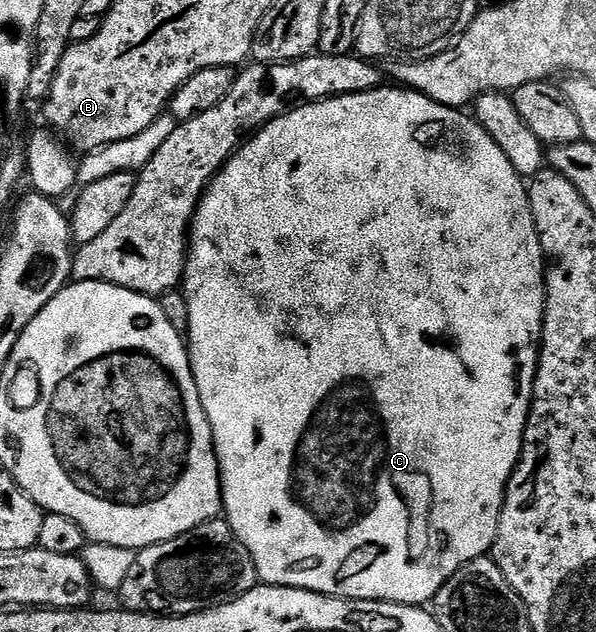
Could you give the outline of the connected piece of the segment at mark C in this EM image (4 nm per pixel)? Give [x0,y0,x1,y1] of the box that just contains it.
[180,84,546,607]

